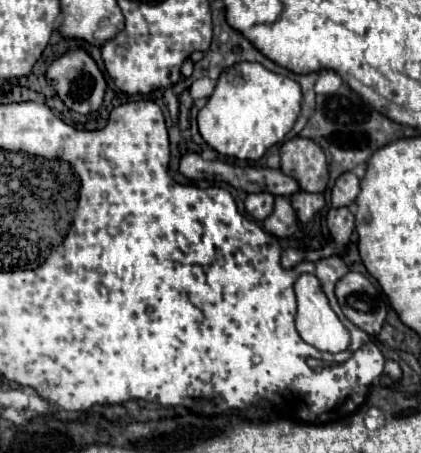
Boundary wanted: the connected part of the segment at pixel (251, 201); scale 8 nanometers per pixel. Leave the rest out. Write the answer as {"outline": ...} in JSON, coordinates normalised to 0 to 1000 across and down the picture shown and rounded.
{"outline":[[[606,426],[606,430],[587,430],[582,439],[582,461],[615,488],[644,475],[648,453],[653,453],[653,435],[644,426]]]}

